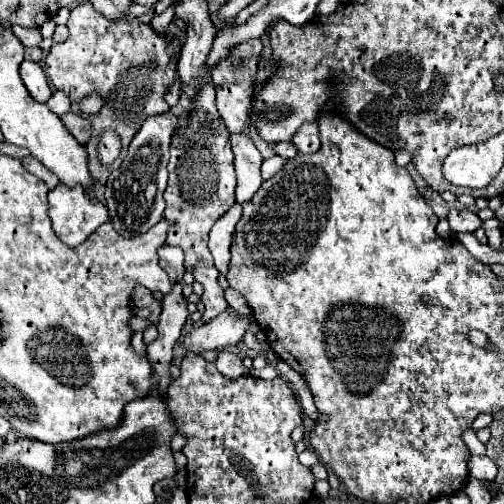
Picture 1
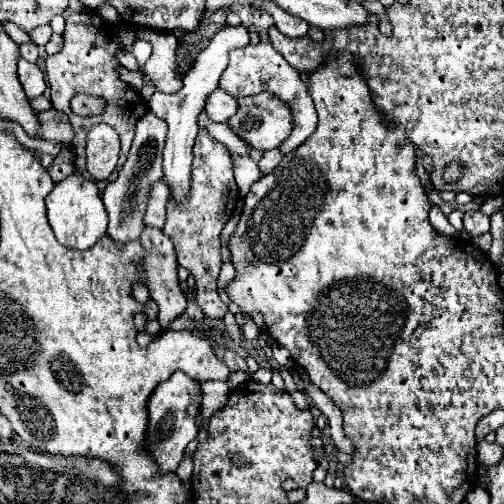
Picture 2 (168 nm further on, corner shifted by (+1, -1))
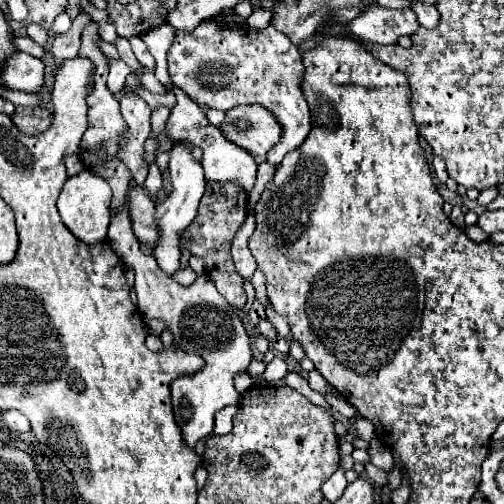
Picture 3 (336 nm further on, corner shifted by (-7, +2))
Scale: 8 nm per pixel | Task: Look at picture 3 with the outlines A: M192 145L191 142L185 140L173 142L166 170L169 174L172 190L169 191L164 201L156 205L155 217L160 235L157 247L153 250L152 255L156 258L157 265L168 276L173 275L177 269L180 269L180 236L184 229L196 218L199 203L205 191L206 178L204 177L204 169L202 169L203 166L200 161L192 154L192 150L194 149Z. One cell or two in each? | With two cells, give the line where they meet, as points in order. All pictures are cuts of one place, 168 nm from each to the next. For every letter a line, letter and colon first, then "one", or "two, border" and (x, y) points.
A: one

